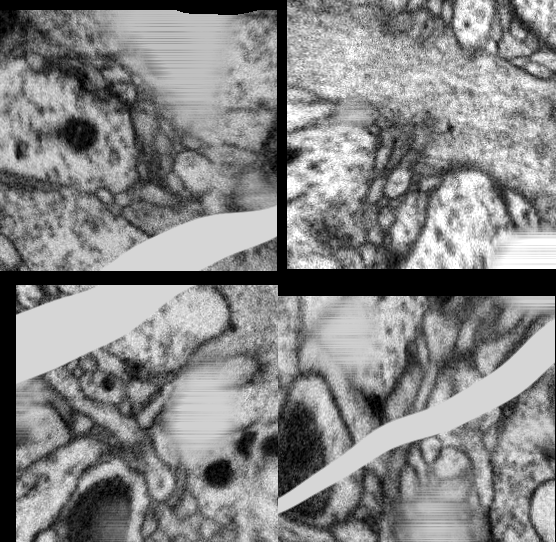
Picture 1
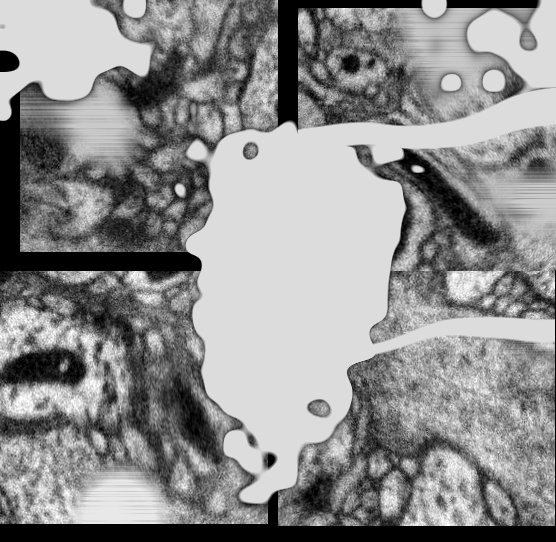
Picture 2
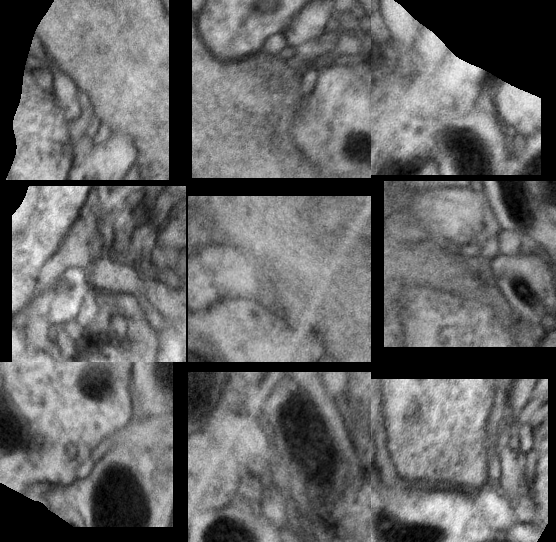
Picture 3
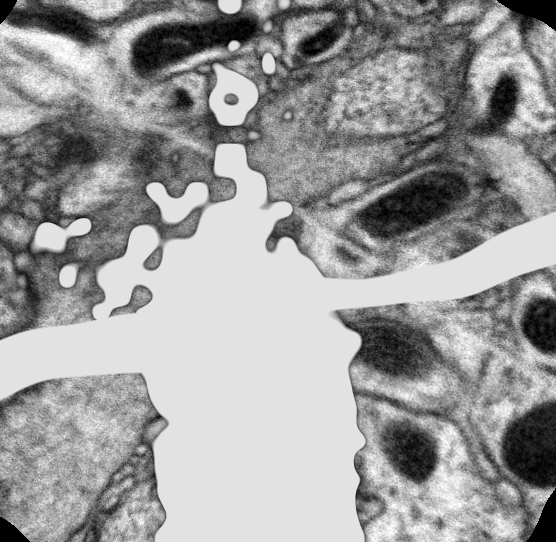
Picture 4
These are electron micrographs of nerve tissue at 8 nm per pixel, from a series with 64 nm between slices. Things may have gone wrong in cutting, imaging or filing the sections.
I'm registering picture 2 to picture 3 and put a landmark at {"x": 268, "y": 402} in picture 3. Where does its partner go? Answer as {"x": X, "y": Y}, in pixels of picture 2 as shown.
{"x": 215, "y": 412}

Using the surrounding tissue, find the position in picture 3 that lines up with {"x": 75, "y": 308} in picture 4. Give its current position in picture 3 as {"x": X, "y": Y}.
{"x": 224, "y": 95}

